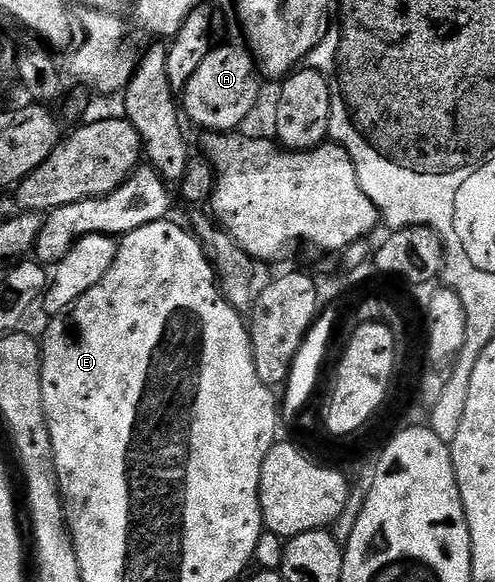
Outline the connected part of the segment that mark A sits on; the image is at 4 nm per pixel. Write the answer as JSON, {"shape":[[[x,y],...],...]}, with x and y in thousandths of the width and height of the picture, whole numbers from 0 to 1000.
{"shape":[[[430,79],[408,112],[394,120],[384,139],[374,146],[368,158],[368,191],[388,211],[398,211],[420,229],[469,229],[501,204],[501,196],[517,184],[517,168],[525,163],[525,143],[517,137],[521,131],[521,110],[507,93],[491,79],[485,81],[440,81]]]}

